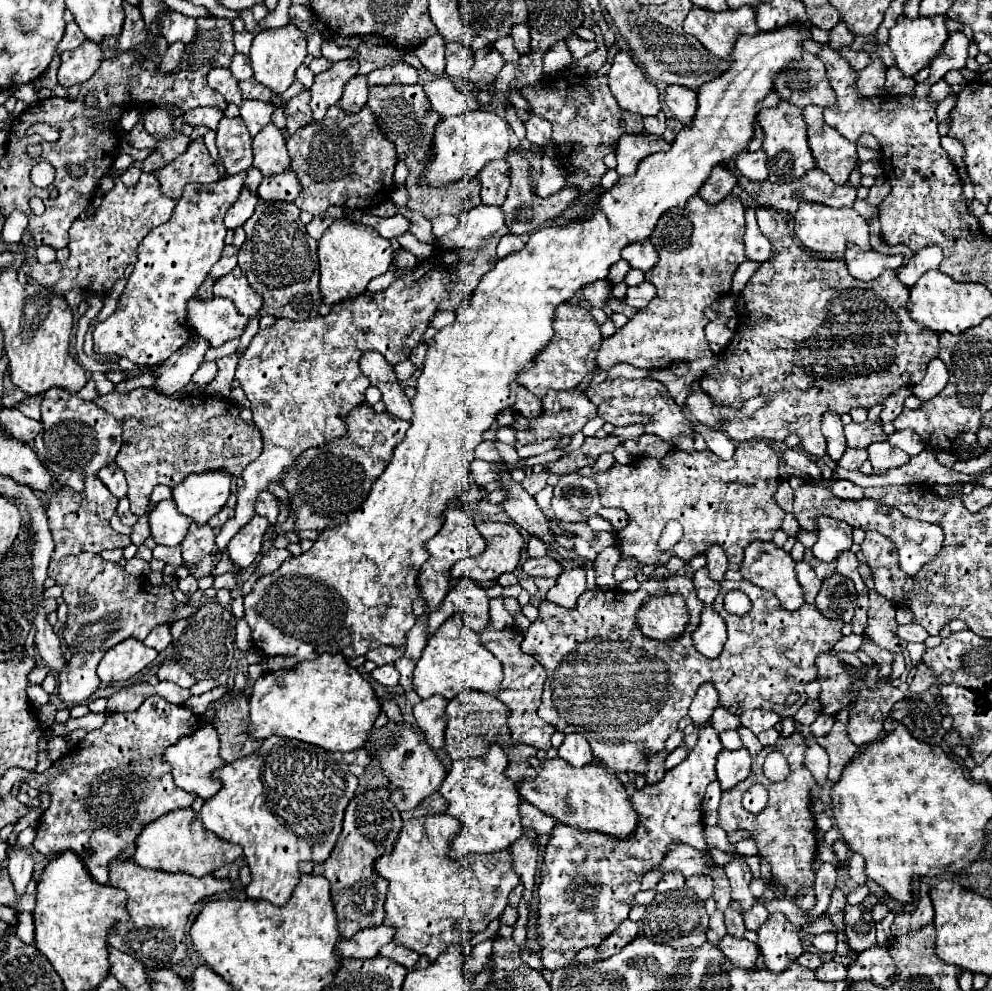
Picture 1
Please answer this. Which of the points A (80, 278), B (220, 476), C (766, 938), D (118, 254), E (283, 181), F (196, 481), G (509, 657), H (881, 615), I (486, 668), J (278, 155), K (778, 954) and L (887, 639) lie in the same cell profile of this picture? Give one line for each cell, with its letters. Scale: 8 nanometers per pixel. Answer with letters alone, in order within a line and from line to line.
A D
B F
C K
E
G
H L
I
J

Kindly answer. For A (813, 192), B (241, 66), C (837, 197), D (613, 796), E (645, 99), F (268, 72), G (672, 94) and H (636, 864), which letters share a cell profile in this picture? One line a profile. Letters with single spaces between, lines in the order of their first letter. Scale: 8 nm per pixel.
A C
B
D
E
F
G
H

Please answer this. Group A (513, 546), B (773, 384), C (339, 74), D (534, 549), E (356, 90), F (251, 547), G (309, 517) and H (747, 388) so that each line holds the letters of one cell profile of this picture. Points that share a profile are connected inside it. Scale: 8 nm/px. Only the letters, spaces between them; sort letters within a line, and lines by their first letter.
A
B H
C
D
E
F
G

